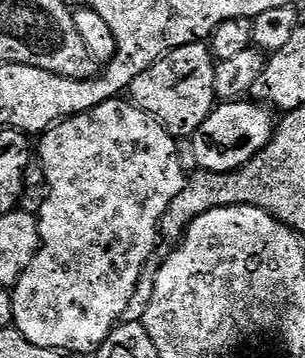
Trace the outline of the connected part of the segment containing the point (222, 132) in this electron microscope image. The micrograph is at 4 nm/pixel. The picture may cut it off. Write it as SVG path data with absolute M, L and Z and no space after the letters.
M226 100L215 105L214 111L194 133L194 158L197 169L208 172L232 172L248 164L267 144L274 134L276 118L265 105L253 100Z

